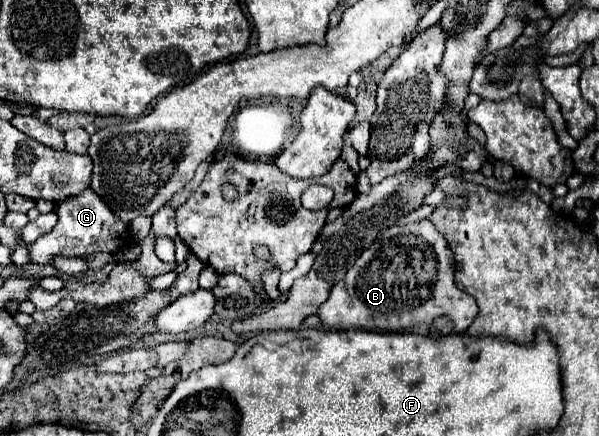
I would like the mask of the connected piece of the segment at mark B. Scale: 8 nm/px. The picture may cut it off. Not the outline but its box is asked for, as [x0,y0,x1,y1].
[316,219,478,335]

